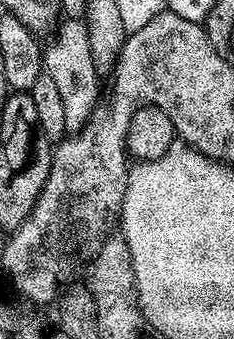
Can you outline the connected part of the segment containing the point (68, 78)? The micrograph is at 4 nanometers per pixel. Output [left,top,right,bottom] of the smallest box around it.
[43,18,101,133]

